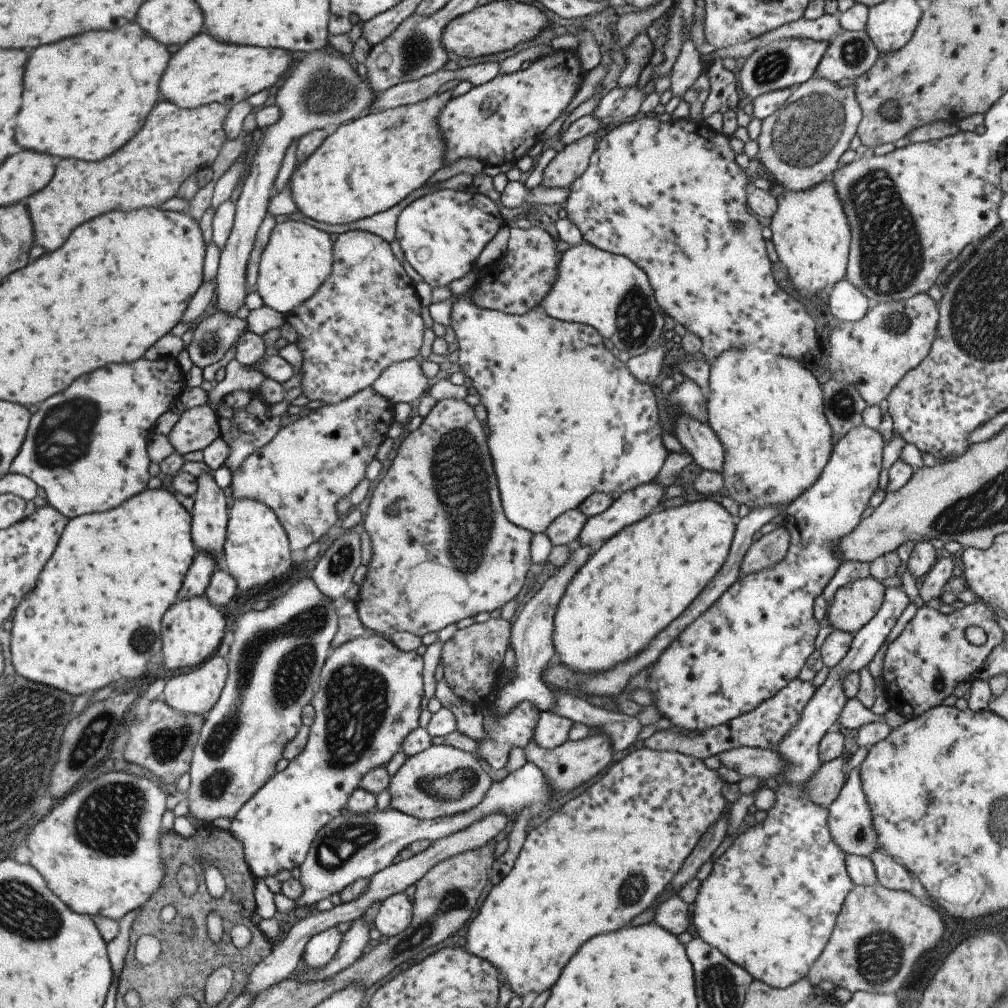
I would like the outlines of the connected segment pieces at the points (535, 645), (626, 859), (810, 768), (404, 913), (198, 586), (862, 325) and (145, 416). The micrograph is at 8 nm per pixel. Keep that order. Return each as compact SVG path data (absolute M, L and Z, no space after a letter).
M578 541L573 542L569 547L569 557L566 562L557 568L558 570L553 576L543 581L541 588L524 604L521 612L510 620L508 645L514 654L515 678L497 689L493 700L495 706L493 706L493 714L491 714L495 718L505 716L511 708L515 708L515 704L526 699L529 699L539 711L549 711L550 713L557 704L555 696L553 696L556 692L551 692L541 680L541 672L545 670L549 658L555 654L553 640L551 640L553 616L555 616L555 608L557 608L569 580L587 562L590 551L589 546L581 546Z
M646 747L629 752L615 762L599 780L585 788L575 798L567 800L557 812L551 814L536 828L527 832L525 840L523 840L523 846L521 846L521 850L513 863L513 868L507 876L501 879L499 884L491 887L481 906L479 906L474 920L471 920L465 936L465 950L473 956L487 960L497 970L501 980L511 990L512 995L516 994L521 997L524 994L529 994L529 992L539 994L547 988L551 989L565 964L569 962L571 956L575 954L575 950L587 938L591 938L593 934L613 932L613 930L619 930L623 926L627 926L629 920L646 910L649 907L649 902L652 902L668 886L669 880L681 868L683 860L687 858L709 826L721 818L721 814L725 816L726 820L729 820L730 803L725 800L721 792L724 784L725 782L719 778L717 772L708 769L703 764L702 759L680 752L655 751Z
M902 587L884 588L883 602L875 616L852 636L847 654L839 664L829 669L824 682L815 689L807 706L803 708L795 728L791 728L781 738L777 748L774 748L779 756L783 756L785 768L782 774L783 782L775 788L775 804L765 811L764 822L755 823L738 834L713 862L709 875L700 882L690 919L697 936L742 968L752 980L762 982L771 988L782 989L805 977L811 964L825 948L842 902L854 886L845 870L844 852L833 842L829 834L828 809L813 804L809 796L803 794L803 784L806 784L811 776L817 776L822 765L818 755L819 741L827 732L827 728L839 718L847 702L847 696L843 694L843 678L851 672L859 672L871 662L871 658L883 644L885 636L893 628L895 620L909 603L909 598L905 596Z
M403 892L393 894L381 901L373 918L373 927L383 936L393 937L405 930L412 919L412 903Z
M207 552L196 553L183 577L176 600L187 600L203 595L215 567L213 556L207 556Z
M926 293L879 303L855 322L838 322L829 334L828 369L833 380L851 384L866 406L879 404L905 372L927 356L938 321L936 303Z
M141 357L129 364L107 364L105 368L79 376L63 392L46 398L37 411L30 414L23 442L11 461L9 472L23 474L42 488L45 502L66 519L115 508L146 488L150 462L146 448L155 420L170 410L183 387L183 373L176 360L169 357L153 362Z

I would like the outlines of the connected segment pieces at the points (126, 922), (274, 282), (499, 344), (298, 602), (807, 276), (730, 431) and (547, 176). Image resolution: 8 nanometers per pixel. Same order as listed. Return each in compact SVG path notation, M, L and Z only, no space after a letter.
M141 907L127 912L125 916L122 916L118 921L119 932L117 936L106 943L107 958L111 967L111 980L118 981L119 972L123 968L125 962L125 955L127 952L128 936L130 933L131 922L135 920L135 916L141 912Z
M301 221L275 223L259 258L254 292L257 292L263 305L287 315L311 298L325 282L331 272L332 260L332 242L323 230Z
M459 296L455 298L455 302L451 304L451 320L448 324L458 342L458 364L460 372L466 378L467 385L473 386L475 394L479 397L479 404L485 408L487 428L489 428L489 436L487 436L487 446L489 446L489 454L491 454L491 462L493 462L493 470L497 476L497 488L499 488L499 498L501 498L501 508L505 518L512 525L528 530L532 535L544 533L545 528L559 514L567 512L571 509L577 509L579 504L583 502L593 493L623 494L627 490L633 490L641 484L647 484L654 480L655 476L668 455L668 451L663 447L661 441L661 423L655 397L651 390L651 384L643 384L639 382L629 370L625 363L616 359L610 352L610 347L600 338L599 332L595 328L581 323L568 323L560 321L551 316L547 316L543 308L538 305L531 309L531 312L522 314L521 316L502 313L501 311L485 310L477 308L468 296Z
M301 578L299 582L294 582L293 586L289 588L285 594L281 594L279 598L273 598L271 602L268 602L267 608L261 611L255 610L244 610L243 614L239 618L233 618L233 642L229 645L228 652L225 654L224 659L227 663L228 674L226 676L225 684L221 689L220 695L218 696L217 702L213 704L213 708L203 716L201 730L195 746L193 746L193 754L191 754L191 760L189 760L189 787L187 793L187 806L189 810L187 816L191 820L197 820L197 822L209 823L214 818L227 818L231 820L243 803L246 803L259 788L263 786L274 774L275 774L275 763L282 758L281 753L285 744L289 740L295 738L295 734L299 732L299 726L301 726L301 708L305 704L309 704L311 700L311 694L315 692L315 688L318 685L319 673L325 658L327 658L331 639L338 628L336 609L333 606L332 600L329 600L327 596L323 596L317 586L313 584L313 580L310 578Z
M830 180L803 191L782 191L776 196L776 209L769 228L778 261L787 270L799 296L813 298L817 292L832 287L845 276L850 230Z
M729 348L708 363L706 423L723 448L724 489L729 497L749 510L779 506L783 511L819 478L832 451L831 426L823 414L820 384L801 362L771 356L771 352L758 348L747 352Z
M592 133L565 144L545 166L540 184L545 188L568 188L587 168L596 141Z

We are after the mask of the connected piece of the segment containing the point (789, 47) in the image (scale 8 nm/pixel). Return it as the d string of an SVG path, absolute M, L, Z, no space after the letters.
M785 38L775 40L763 47L759 46L743 62L737 72L737 82L741 92L749 98L776 91L794 88L814 75L819 60L823 56L828 42L825 40L807 40L805 38Z

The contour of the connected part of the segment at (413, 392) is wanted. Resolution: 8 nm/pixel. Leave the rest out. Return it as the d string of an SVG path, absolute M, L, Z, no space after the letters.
M411 359L390 364L370 388L393 405L396 402L409 404L426 392L428 380L421 372L420 363Z

